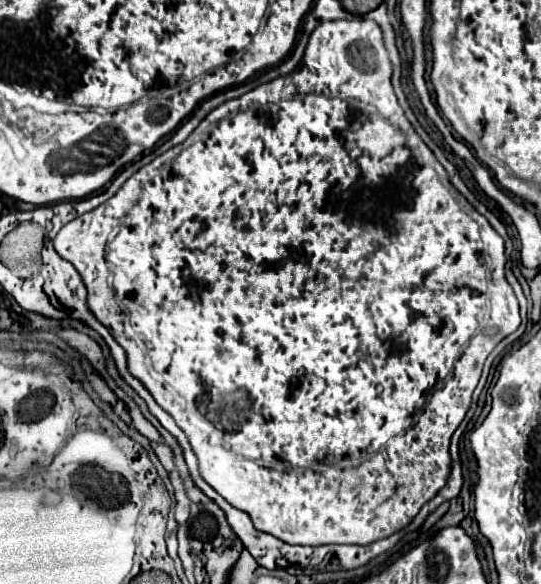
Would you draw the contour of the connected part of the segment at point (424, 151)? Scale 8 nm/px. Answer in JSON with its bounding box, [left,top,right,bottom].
[54,18,520,546]

